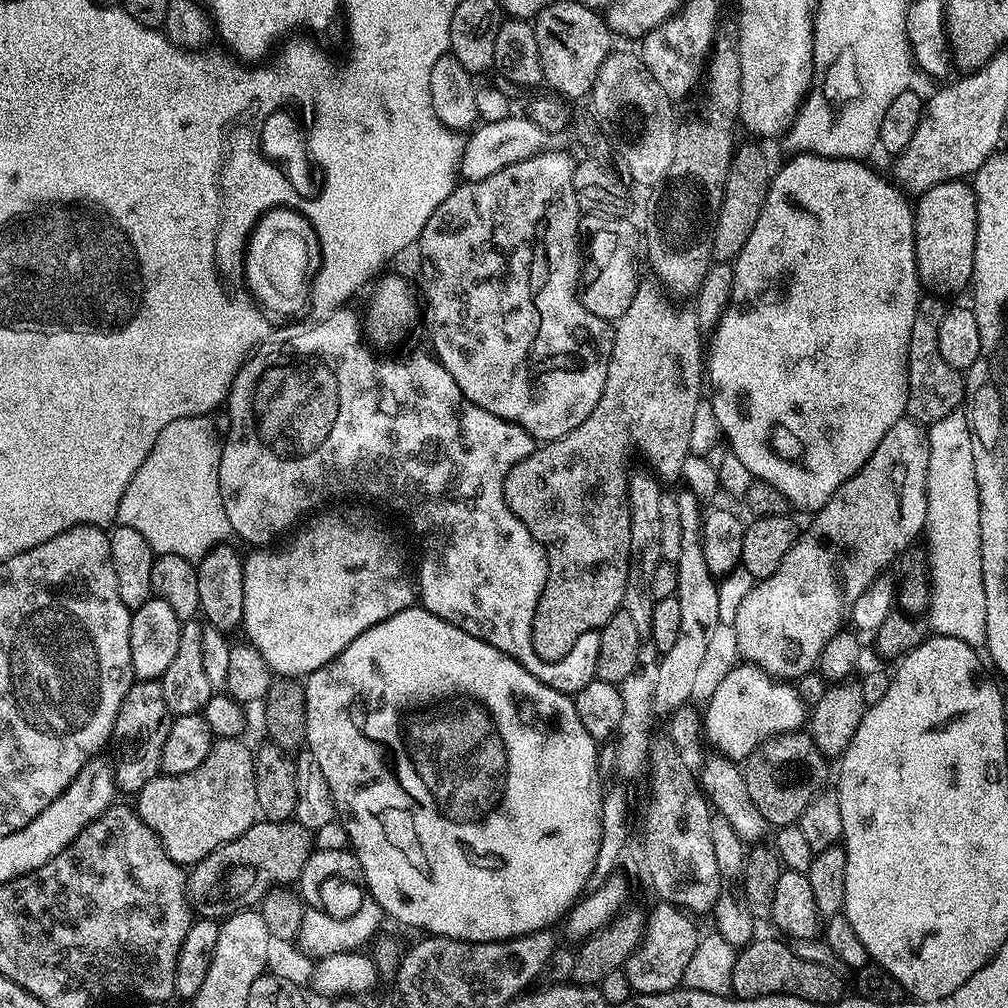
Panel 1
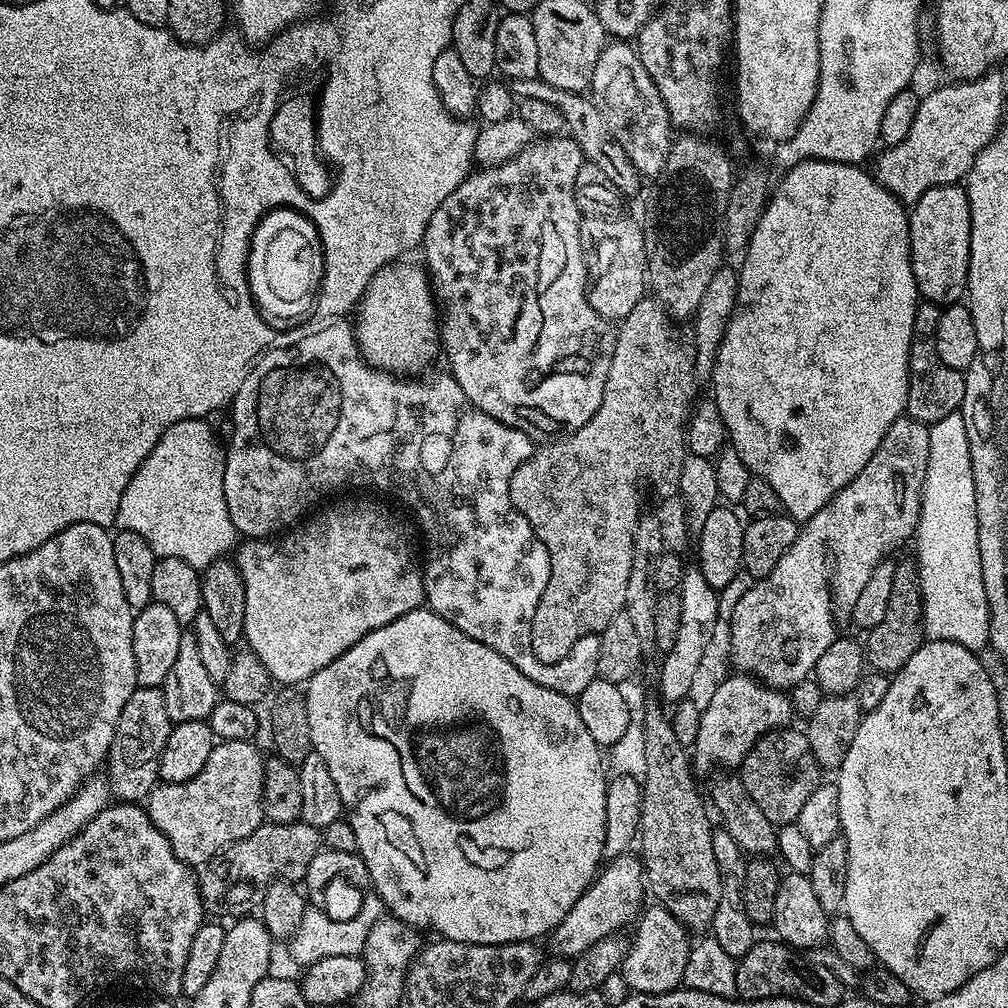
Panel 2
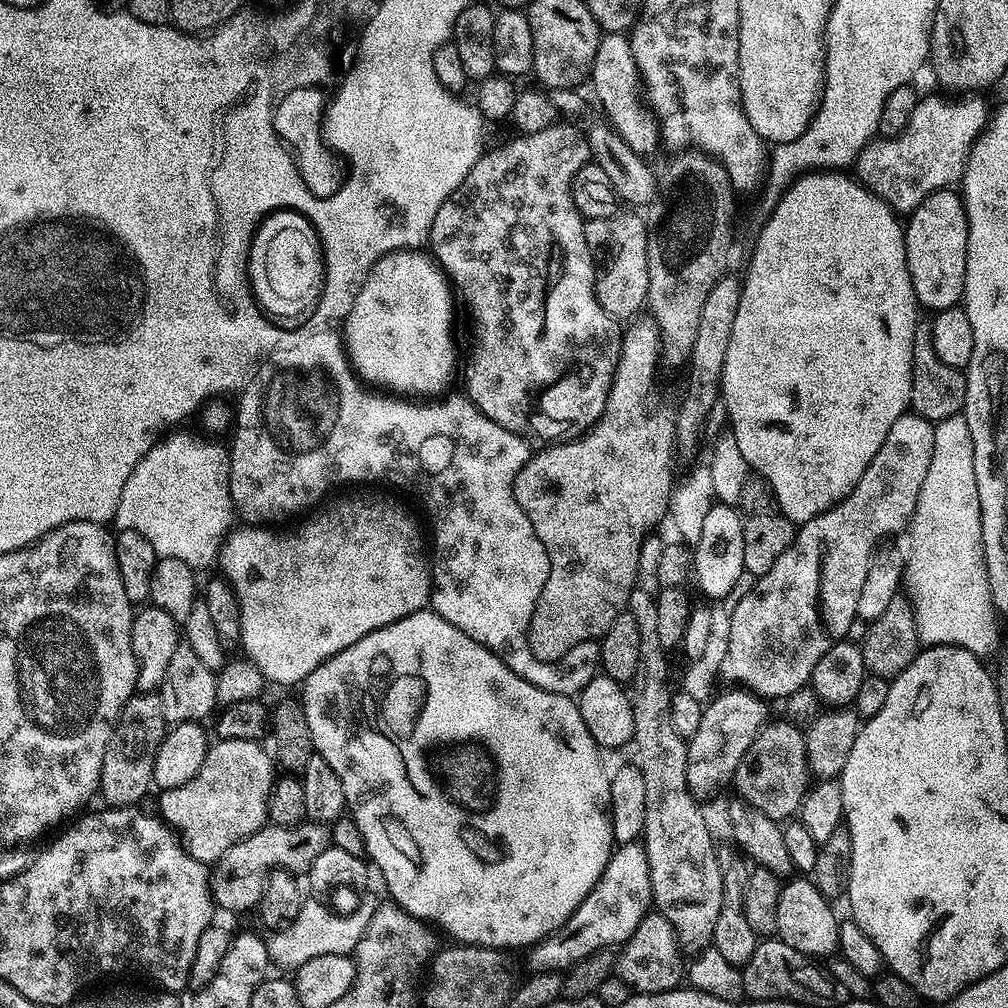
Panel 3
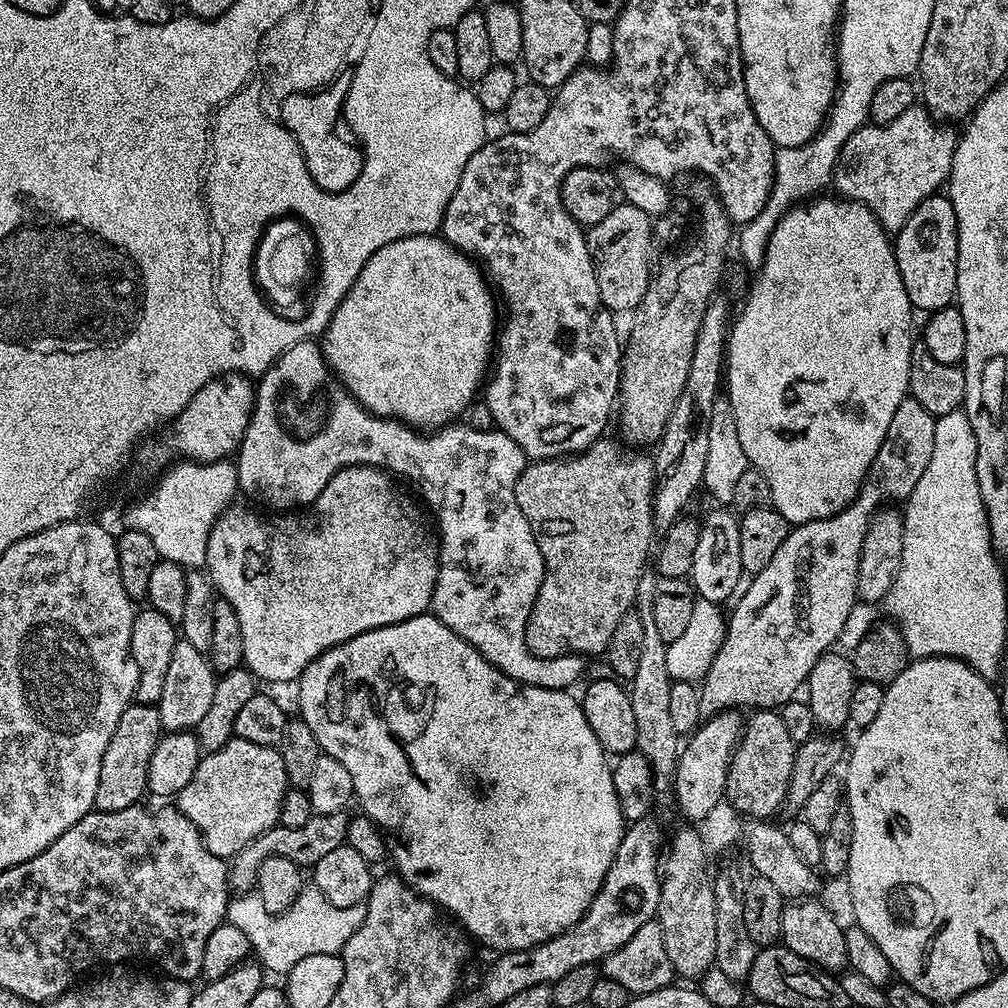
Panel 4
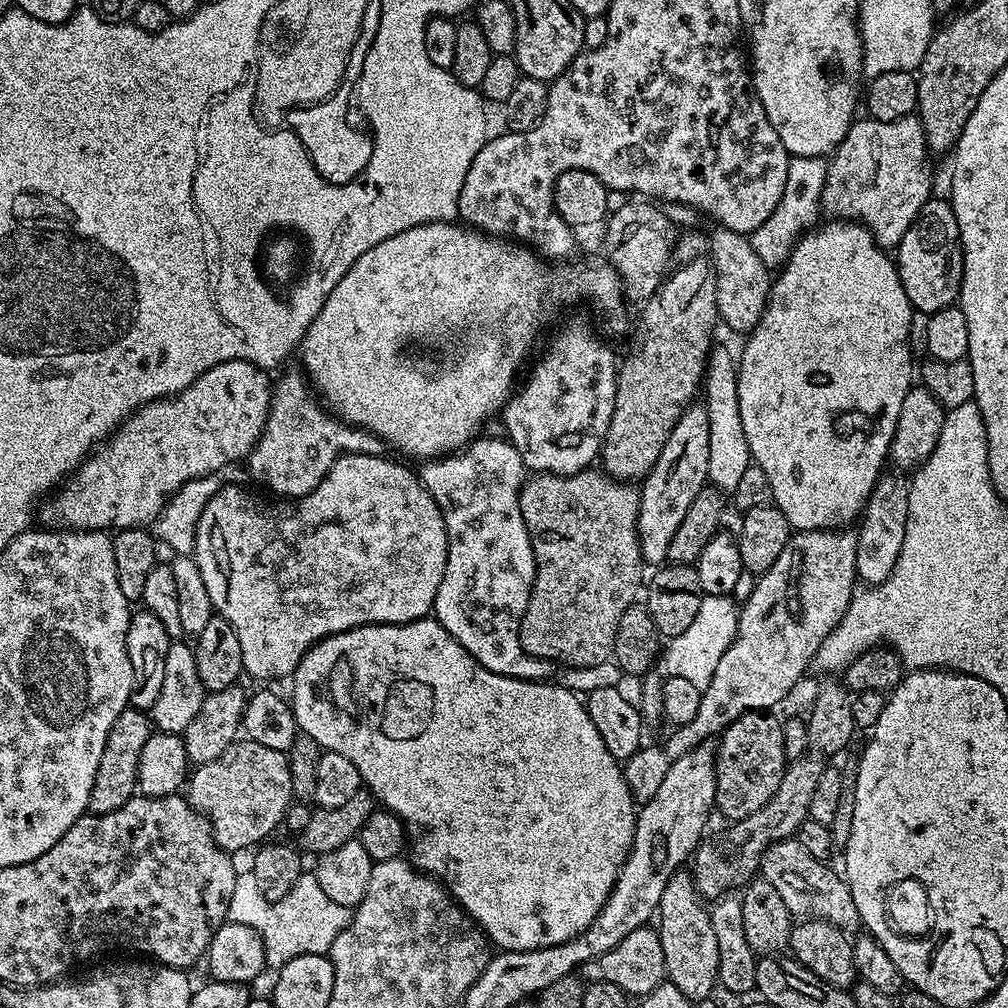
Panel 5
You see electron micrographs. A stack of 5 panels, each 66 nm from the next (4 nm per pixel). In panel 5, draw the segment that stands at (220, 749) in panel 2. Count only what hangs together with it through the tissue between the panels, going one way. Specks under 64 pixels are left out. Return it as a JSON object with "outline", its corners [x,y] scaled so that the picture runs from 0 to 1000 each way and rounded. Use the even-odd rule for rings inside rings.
{"outline":[[[245,732],[235,733],[212,756],[197,759],[189,767],[185,778],[185,793],[190,801],[197,804],[210,816],[210,826],[216,839],[227,847],[235,847],[241,841],[253,842],[259,835],[282,816],[284,804],[292,797],[286,751],[276,744],[268,744],[268,740],[256,740],[256,736]]]}

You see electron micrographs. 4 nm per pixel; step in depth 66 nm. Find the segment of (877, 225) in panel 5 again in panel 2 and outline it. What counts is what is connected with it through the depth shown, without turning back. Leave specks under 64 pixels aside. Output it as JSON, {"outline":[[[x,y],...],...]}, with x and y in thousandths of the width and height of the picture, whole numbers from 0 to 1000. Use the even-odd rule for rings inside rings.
{"outline":[[[985,69],[968,79],[940,81],[938,87],[929,87],[914,98],[911,113],[907,115],[907,125],[895,141],[878,146],[873,156],[870,154],[867,174],[871,182],[883,192],[887,192],[898,203],[908,202],[919,188],[936,183],[952,183],[966,165],[968,154],[984,140],[993,126],[992,114],[996,111],[996,75],[992,69]]]}

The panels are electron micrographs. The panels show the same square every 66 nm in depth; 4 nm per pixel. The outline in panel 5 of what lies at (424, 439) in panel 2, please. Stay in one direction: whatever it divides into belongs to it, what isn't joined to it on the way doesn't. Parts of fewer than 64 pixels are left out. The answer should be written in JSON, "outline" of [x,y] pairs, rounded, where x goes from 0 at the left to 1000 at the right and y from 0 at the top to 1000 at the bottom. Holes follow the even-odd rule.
{"outline":[[[301,368],[286,369],[270,386],[270,401],[266,405],[266,417],[258,432],[258,437],[250,444],[250,449],[244,453],[244,461],[250,467],[250,472],[258,480],[267,484],[267,489],[278,494],[297,494],[308,490],[323,474],[327,462],[336,452],[343,448],[376,452],[379,448],[379,438],[359,425],[350,425],[334,415],[322,402],[308,388]],[[473,435],[455,448],[424,457],[415,468],[421,484],[437,503],[444,531],[442,569],[438,569],[438,581],[435,581],[431,613],[482,665],[511,675],[540,677],[550,666],[548,656],[527,651],[516,636],[518,613],[532,572],[528,535],[524,533],[516,505],[516,485],[520,483],[522,465],[514,446],[503,436],[480,436]]]}

